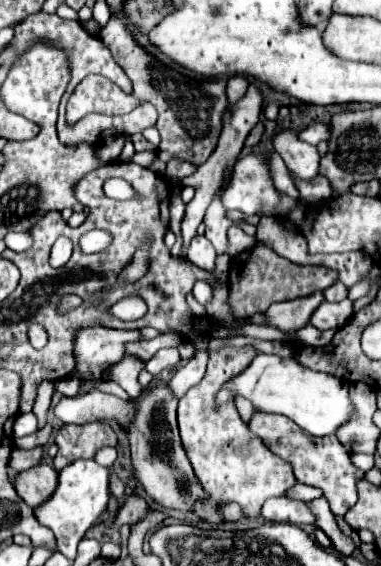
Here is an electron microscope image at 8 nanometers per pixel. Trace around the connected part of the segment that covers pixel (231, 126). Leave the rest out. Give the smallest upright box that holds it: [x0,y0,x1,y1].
[181,84,263,246]

